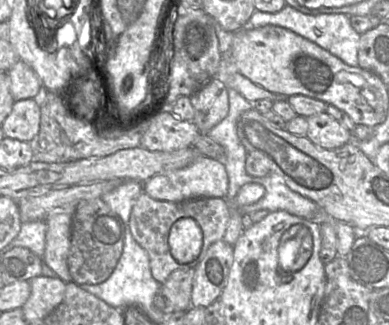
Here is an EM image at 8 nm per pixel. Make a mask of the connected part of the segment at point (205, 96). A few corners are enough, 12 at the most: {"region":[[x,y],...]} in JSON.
{"region":[[213,78],[190,96],[193,122],[208,133],[229,112],[228,88]]}

